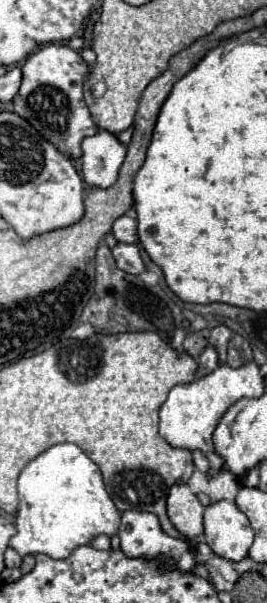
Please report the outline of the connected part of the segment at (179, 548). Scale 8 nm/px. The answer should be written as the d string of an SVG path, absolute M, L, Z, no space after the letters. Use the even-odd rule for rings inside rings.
M135 510L123 512L119 538L121 538L121 550L127 558L157 558L157 556L163 556L167 560L175 560L179 570L193 572L195 552L193 552L191 546L197 546L197 540L177 540L177 538L167 536L161 530L157 516L151 514L151 512L135 512Z

